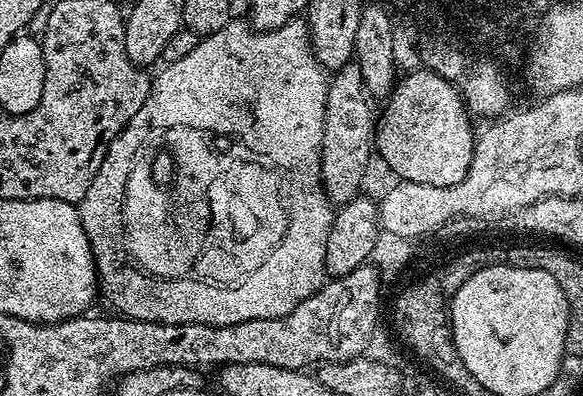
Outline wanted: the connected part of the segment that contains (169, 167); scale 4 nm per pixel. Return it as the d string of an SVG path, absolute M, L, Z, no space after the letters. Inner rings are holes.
M231 20L224 28L220 28L220 32L212 32L206 38L199 38L196 48L192 48L192 52L188 52L188 56L182 57L175 62L165 63L161 68L162 71L157 75L153 75L150 84L150 95L148 100L144 100L144 108L140 108L140 112L136 112L136 116L132 116L132 120L124 129L116 136L116 140L110 142L108 152L104 156L104 160L100 164L100 172L96 172L96 180L92 180L92 188L88 188L88 192L84 196L84 200L78 206L78 215L82 217L82 227L90 241L90 251L94 254L94 265L96 267L96 278L100 283L100 290L106 293L106 298L115 306L119 315L128 318L139 318L145 322L162 322L164 324L208 324L209 326L231 326L232 324L240 324L244 320L268 320L269 318L282 318L288 312L292 312L295 302L302 302L308 296L312 296L327 281L326 272L326 245L328 244L328 232L332 228L332 220L336 213L335 207L332 205L330 198L326 194L326 190L322 186L322 169L320 168L320 156L322 155L322 141L324 140L324 112L326 111L326 87L328 85L327 71L323 70L322 65L316 60L314 49L310 43L310 27L305 21L295 20L284 24L275 30L256 30L251 28L245 21ZM210 130L226 130L232 136L236 134L240 142L248 142L250 146L257 147L258 150L266 151L270 158L278 158L278 162L282 162L282 166L290 166L290 170L294 170L298 186L298 194L292 196L284 196L284 194L260 194L254 186L254 176L252 178L244 178L238 180L238 196L234 196L234 184L230 178L230 170L228 168L220 168L224 166L224 160L218 160L220 154L228 148L228 134L210 134ZM172 263L184 264L184 270L167 270L168 265Z

